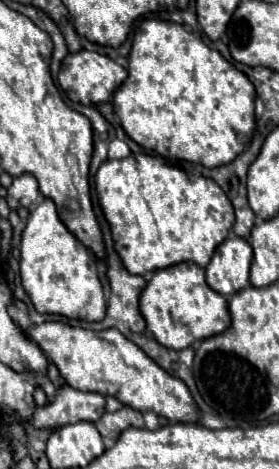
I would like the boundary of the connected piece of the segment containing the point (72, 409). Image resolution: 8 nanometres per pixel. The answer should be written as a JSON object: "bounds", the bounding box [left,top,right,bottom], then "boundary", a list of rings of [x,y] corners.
{"bounds":[31,384,105,428],"boundary":[[[63,384],[53,404],[39,406],[33,412],[31,424],[35,428],[61,428],[75,422],[97,422],[105,412],[105,396],[97,392],[81,392]]]}

